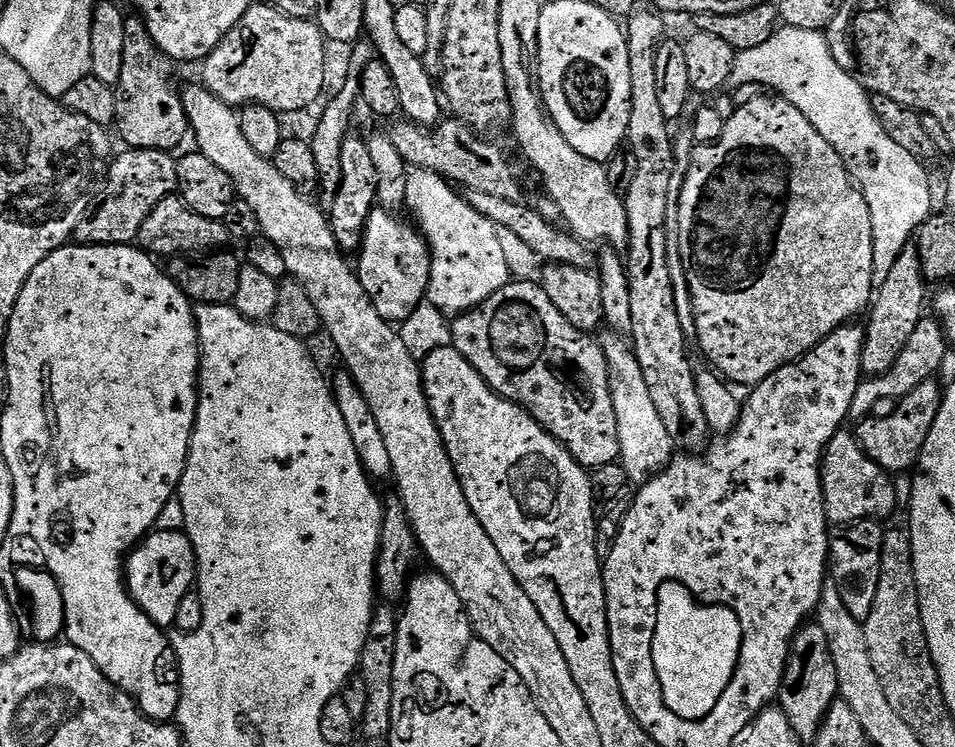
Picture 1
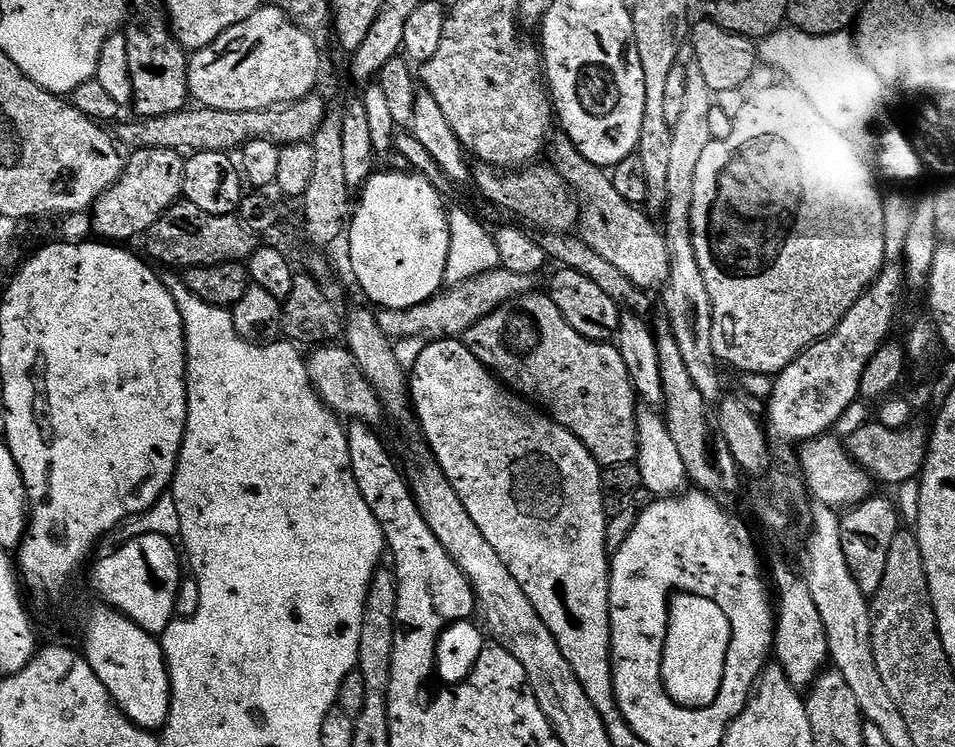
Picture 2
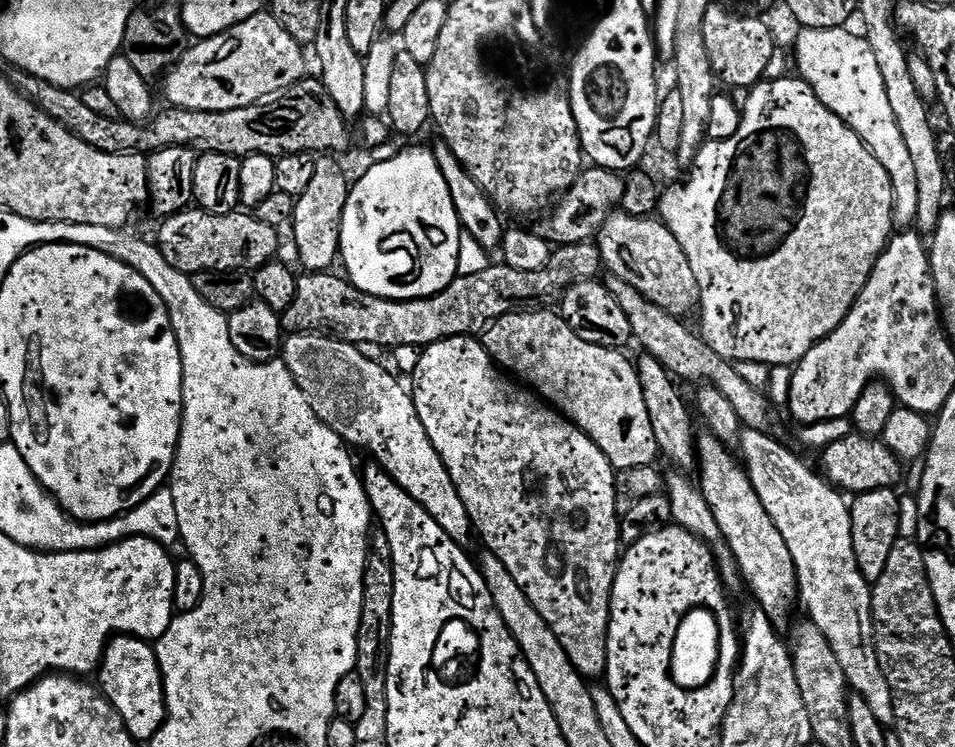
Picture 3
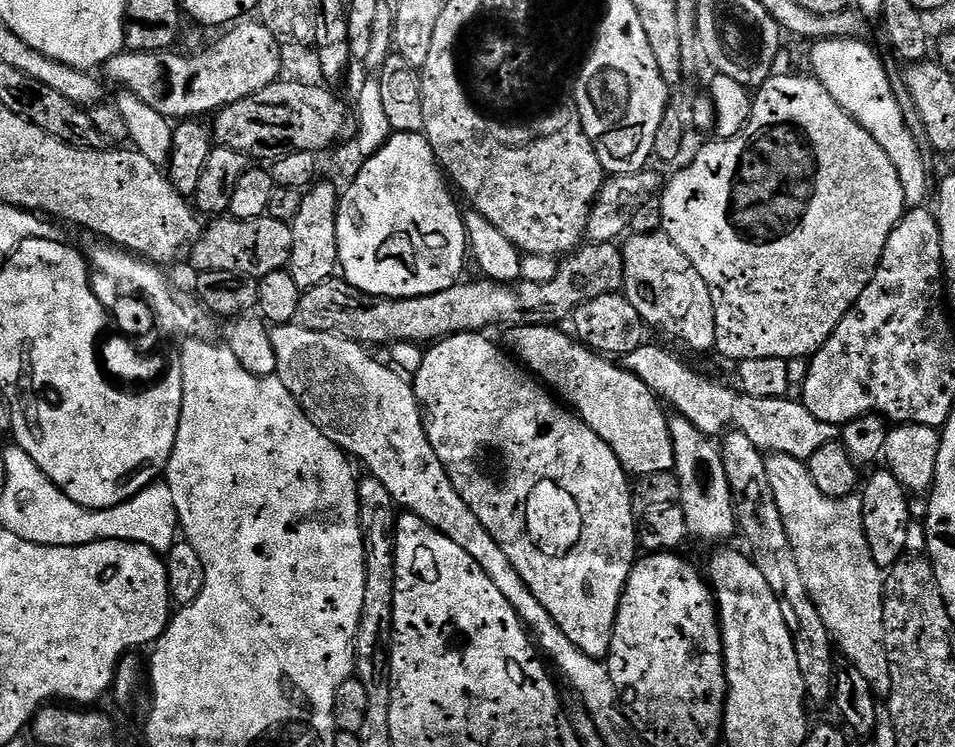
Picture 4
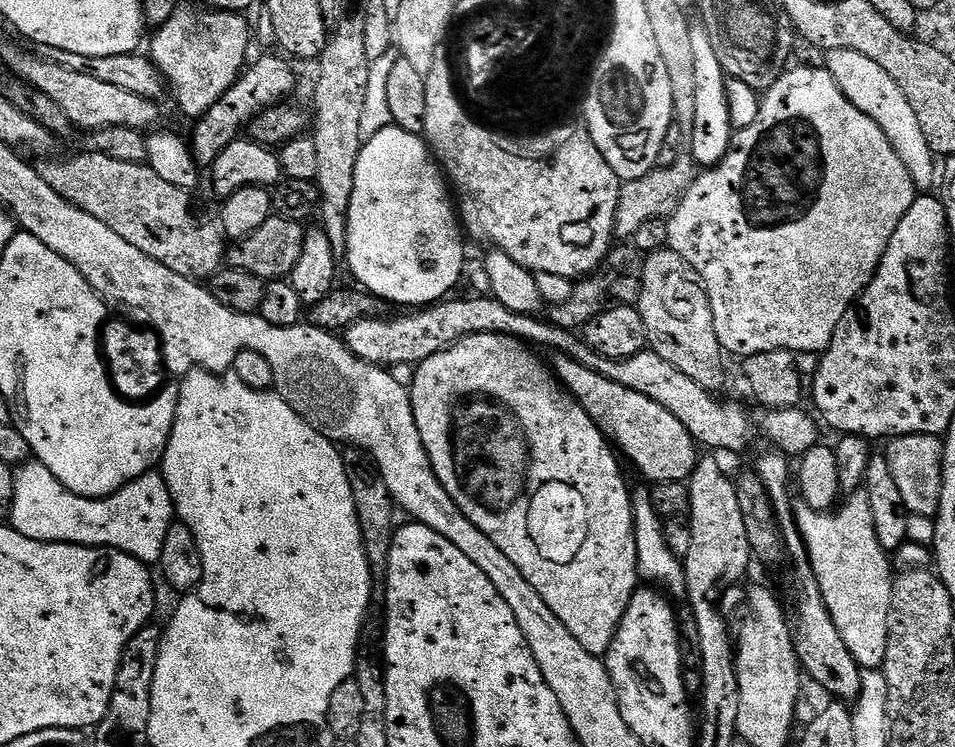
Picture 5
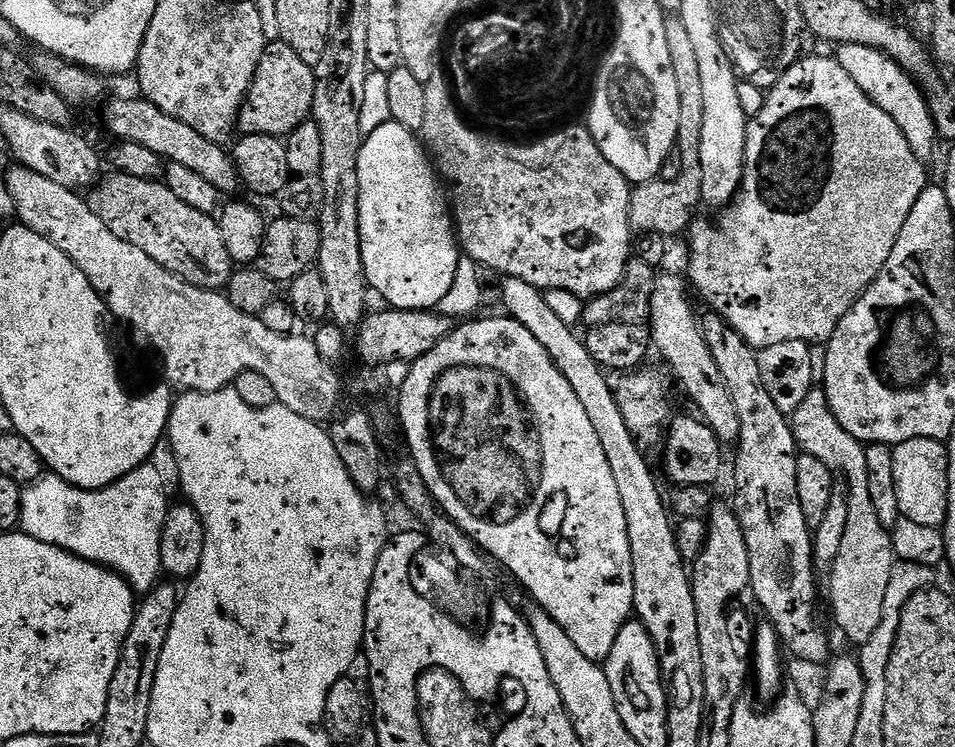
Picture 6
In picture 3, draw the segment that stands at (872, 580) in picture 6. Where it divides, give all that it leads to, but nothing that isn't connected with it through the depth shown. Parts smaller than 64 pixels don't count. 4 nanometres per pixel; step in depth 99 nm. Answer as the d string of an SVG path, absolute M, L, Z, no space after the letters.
M744 428L740 433L738 452L748 470L754 490L758 490L762 506L766 506L766 514L770 514L770 522L778 526L778 534L782 534L786 547L790 549L790 555L794 557L794 570L798 574L800 587L799 603L804 604L805 610L808 611L805 612L807 619L814 621L818 630L826 634L826 642L830 642L830 647L838 657L842 674L846 674L848 679L849 689L855 695L866 698L871 712L878 717L878 722L885 726L895 725L892 691L878 662L876 637L872 635L872 584L858 568L858 558L854 556L852 510L849 501L844 501L845 497L829 484L823 475L815 476L786 445L780 443L784 442L769 433Z

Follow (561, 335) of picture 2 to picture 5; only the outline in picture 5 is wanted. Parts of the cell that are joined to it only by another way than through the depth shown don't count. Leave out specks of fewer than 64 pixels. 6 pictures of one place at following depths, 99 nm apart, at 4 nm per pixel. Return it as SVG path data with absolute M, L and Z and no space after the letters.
M557 355L555 359L556 379L575 396L576 403L584 407L586 414L590 414L592 421L615 445L625 461L628 459L652 484L687 481L698 459L698 445L690 430L686 430L686 426L682 426L682 422L666 410L666 406L658 406L658 402L646 398L646 394L638 394L638 390L618 386L618 382L607 380L569 356Z

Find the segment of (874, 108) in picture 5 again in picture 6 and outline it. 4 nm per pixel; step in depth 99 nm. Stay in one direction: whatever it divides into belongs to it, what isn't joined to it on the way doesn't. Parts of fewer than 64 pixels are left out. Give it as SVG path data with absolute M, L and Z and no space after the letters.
M841 44L835 49L834 58L840 63L842 70L846 70L846 74L850 74L854 82L858 82L863 92L898 124L898 130L902 130L916 159L930 161L932 151L935 150L936 144L938 145L938 137L929 114L928 101L924 99L920 85L908 73L903 72L889 56L868 46Z

